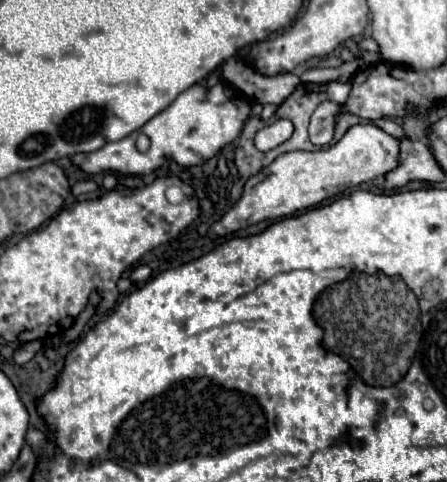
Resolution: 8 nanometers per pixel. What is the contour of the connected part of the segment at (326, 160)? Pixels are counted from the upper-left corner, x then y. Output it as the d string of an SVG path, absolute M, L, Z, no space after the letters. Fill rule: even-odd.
M359 124L345 132L345 136L331 148L317 152L287 152L275 162L259 170L243 186L241 200L209 228L209 238L229 236L241 228L259 224L263 220L287 218L301 210L321 204L347 188L385 176L397 168L399 142L373 124Z

